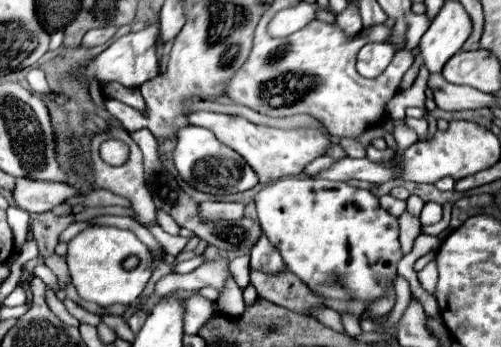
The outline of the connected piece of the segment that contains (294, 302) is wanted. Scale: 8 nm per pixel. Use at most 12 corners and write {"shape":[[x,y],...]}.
{"shape":[[250,271],[260,297],[310,315],[326,307],[290,271]]}

